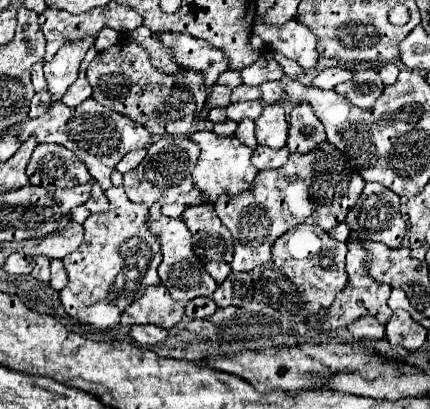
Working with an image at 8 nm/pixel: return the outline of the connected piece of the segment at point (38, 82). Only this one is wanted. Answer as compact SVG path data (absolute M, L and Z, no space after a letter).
M36 63L36 67L32 67L32 85L36 91L46 89L46 79L42 73L42 63Z

